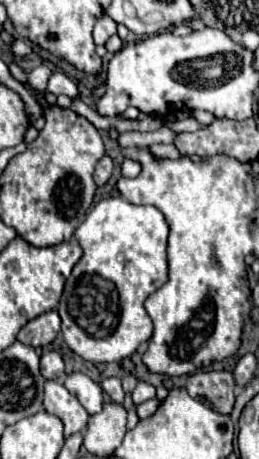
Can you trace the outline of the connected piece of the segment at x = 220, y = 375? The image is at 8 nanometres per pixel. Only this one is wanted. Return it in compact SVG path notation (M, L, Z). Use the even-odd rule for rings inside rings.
M229 370L195 372L187 378L187 392L209 402L217 412L231 414L235 404L235 376Z

